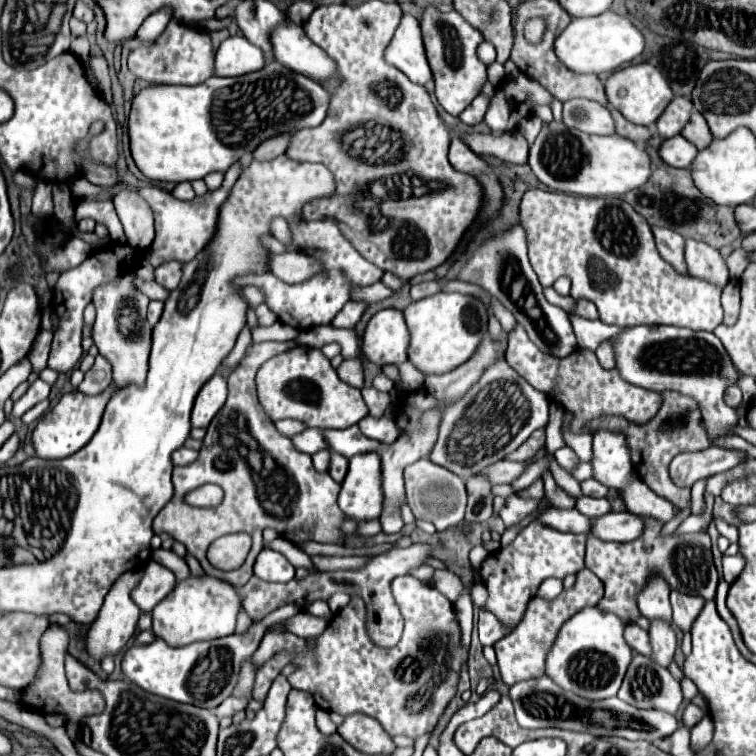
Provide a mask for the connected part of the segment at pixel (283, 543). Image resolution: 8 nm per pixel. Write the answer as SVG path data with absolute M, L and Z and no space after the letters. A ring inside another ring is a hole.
M275 538L273 542L267 542L265 544L267 548L271 548L271 550L277 550L277 552L281 552L295 568L299 568L299 566L305 566L309 572L313 572L315 568L313 568L313 564L311 564L311 558L305 554L305 552L301 552L295 544L291 544L289 540L285 540L285 538Z

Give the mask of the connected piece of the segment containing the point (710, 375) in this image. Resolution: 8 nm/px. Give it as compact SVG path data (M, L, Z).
M633 326L633 328L625 328L623 332L619 332L617 336L611 338L613 340L613 352L615 352L615 362L617 362L617 370L621 374L621 378L625 378L627 382L647 388L647 390L677 390L681 394L689 394L693 398L697 398L697 402L701 402L701 410L703 410L703 420L705 420L705 428L709 432L711 438L731 438L733 428L739 424L737 414L723 404L723 392L731 386L737 384L739 380L739 370L735 368L735 364L731 362L729 354L725 352L725 348L721 346L721 340L711 334L711 332L695 332L689 328L677 328L677 326Z

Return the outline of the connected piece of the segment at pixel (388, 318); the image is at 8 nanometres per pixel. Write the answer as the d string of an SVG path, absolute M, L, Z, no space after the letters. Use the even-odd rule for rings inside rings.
M387 308L377 312L363 334L361 352L375 364L395 364L407 360L409 330L401 310Z

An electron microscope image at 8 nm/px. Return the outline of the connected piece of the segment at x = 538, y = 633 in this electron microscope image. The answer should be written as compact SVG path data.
M583 568L577 574L577 582L573 588L563 590L557 598L553 600L545 600L541 596L535 596L529 604L527 610L521 618L521 622L515 626L515 630L501 638L499 642L495 642L495 652L497 652L497 664L499 664L499 674L501 674L501 682L507 686L513 686L521 680L531 680L531 678L539 678L545 674L545 658L549 654L549 650L553 648L557 634L561 630L561 626L581 608L585 606L597 606L599 600L603 598L603 584L601 580L587 568Z

